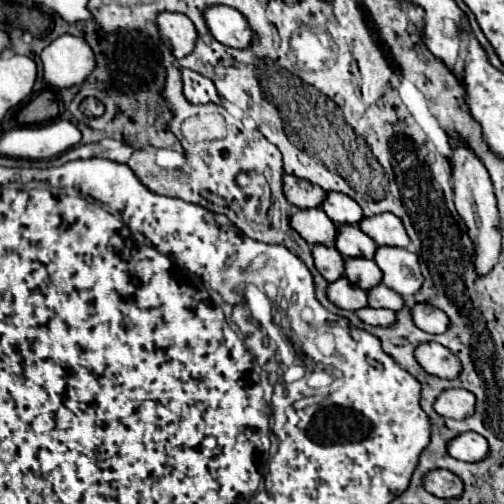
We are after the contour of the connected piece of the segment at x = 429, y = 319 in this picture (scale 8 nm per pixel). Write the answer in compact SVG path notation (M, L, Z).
M416 304L412 308L412 320L420 330L430 334L442 334L450 324L448 316L432 304Z

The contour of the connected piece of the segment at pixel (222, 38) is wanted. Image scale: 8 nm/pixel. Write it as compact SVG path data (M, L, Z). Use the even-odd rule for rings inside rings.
M214 4L214 6L208 6L202 12L202 16L210 34L218 42L232 46L232 48L246 48L252 44L254 32L250 30L246 18L238 10L230 6Z

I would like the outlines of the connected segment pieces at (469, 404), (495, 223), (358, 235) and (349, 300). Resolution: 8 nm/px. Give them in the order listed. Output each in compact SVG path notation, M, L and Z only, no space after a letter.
M450 388L450 390L444 390L436 398L434 410L440 416L454 418L454 420L462 420L462 418L466 418L466 416L470 416L474 412L474 402L476 402L476 398L468 390Z
M458 144L452 152L452 188L454 188L454 202L460 218L466 222L470 240L476 246L476 260L474 268L478 276L490 274L490 270L498 264L502 252L502 234L500 234L500 216L494 198L494 188L484 164L474 156L468 146Z
M354 224L338 226L334 246L342 256L350 258L374 258L376 250L376 242Z
M346 276L338 278L336 282L328 284L328 292L326 292L328 300L332 304L336 304L338 308L344 310L360 310L364 306L368 306L368 298L364 290L358 290L358 286L354 286Z

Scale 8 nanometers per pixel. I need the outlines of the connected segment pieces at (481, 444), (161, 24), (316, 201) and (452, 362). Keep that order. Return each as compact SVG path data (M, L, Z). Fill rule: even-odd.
M464 432L448 442L448 454L464 462L478 462L488 456L488 442L476 432Z
M160 12L156 16L156 26L162 42L170 48L176 58L184 58L192 52L196 40L196 28L184 14ZM172 42L172 44L170 44Z
M290 174L282 176L282 184L284 184L286 200L298 208L318 208L326 198L326 192L320 186L314 186Z
M438 342L418 344L414 350L414 358L428 374L438 376L438 378L446 378L446 380L456 378L462 370L458 358Z

